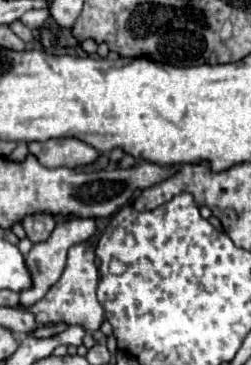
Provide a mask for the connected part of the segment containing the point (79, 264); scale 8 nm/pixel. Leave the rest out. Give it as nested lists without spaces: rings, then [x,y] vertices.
[[[77,243],[69,249],[67,253],[67,265],[63,275],[59,277],[59,281],[47,291],[47,295],[37,301],[33,307],[23,307],[17,305],[17,309],[25,309],[31,311],[39,325],[55,325],[55,323],[67,323],[67,325],[83,325],[87,329],[87,333],[95,333],[105,315],[103,315],[103,307],[97,301],[95,289],[97,289],[97,281],[99,281],[99,271],[95,265],[95,249],[91,243]]]

